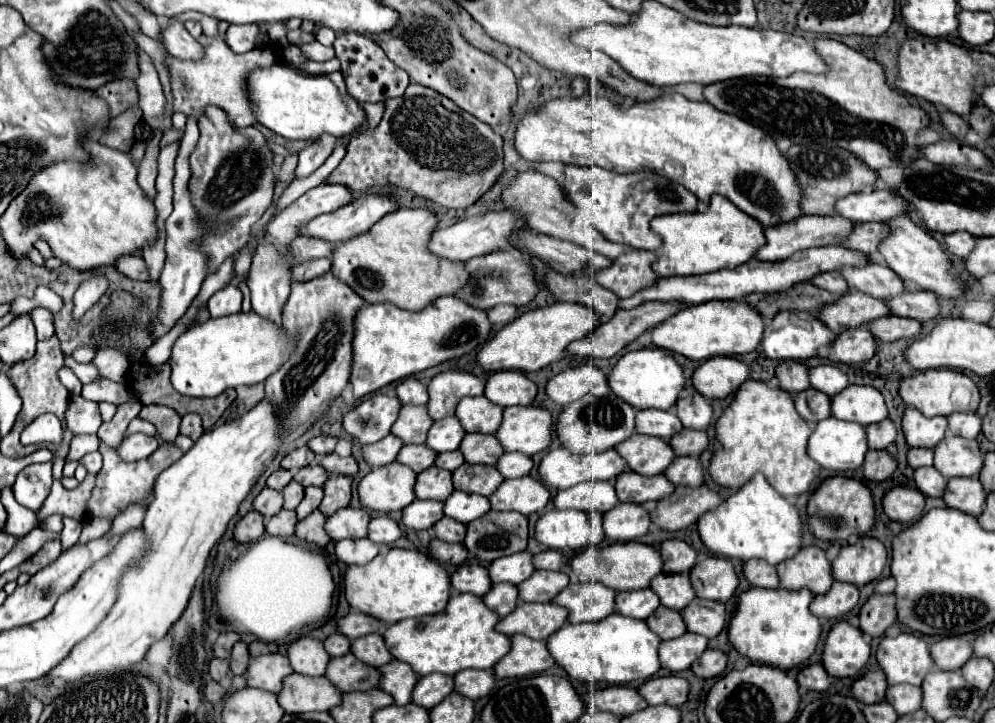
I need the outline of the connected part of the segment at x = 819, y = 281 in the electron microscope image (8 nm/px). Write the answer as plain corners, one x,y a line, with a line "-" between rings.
821,272
817,274
811,284
819,286
819,288
825,288
829,290
833,296
841,296
843,292
847,292
847,282
843,280
843,276
839,276
839,272

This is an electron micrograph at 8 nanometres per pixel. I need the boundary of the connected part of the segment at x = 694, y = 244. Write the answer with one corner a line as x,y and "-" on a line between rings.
711,196
705,212
679,212
667,216
655,216
651,230
661,238
659,260
653,262
657,276
689,276
707,274
721,268
736,268
743,260
755,256
755,248
763,244
763,226
741,212
725,196

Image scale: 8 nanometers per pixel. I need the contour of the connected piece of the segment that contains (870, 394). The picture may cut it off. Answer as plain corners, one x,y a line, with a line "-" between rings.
847,386
833,396
831,408
835,418
859,422
863,426
881,422
889,416
883,394
873,386

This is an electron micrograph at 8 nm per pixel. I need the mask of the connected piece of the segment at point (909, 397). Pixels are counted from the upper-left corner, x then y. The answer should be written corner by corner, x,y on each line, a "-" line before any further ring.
925,370
911,378
905,378
899,386
899,394
907,406
921,410
925,416
949,416
953,412
975,412
979,406
979,388
975,382
955,370

